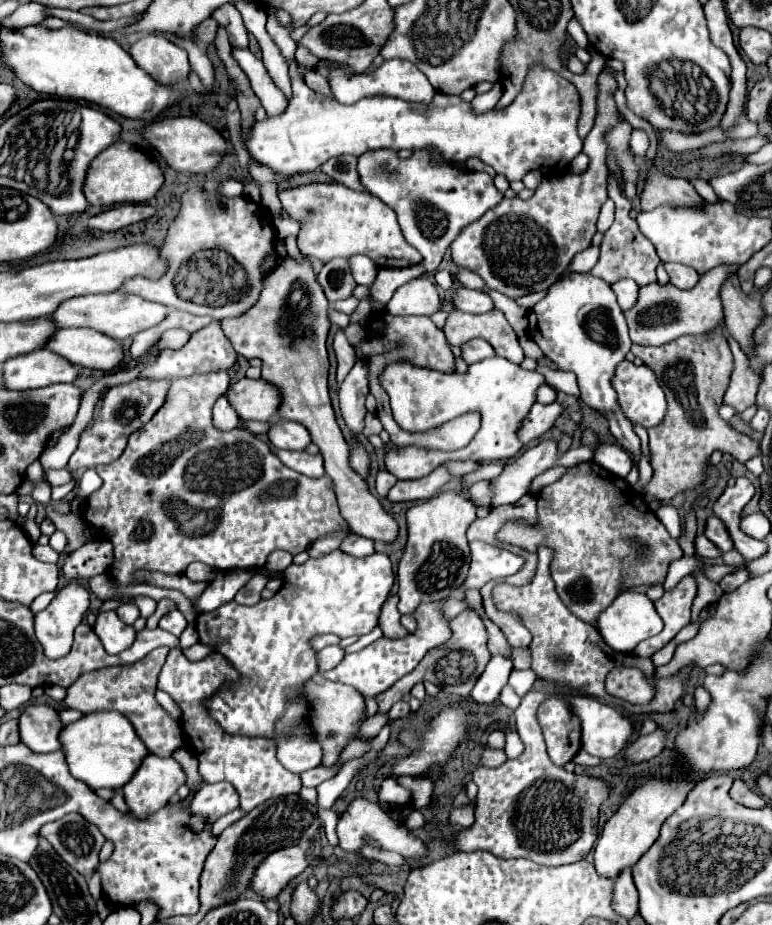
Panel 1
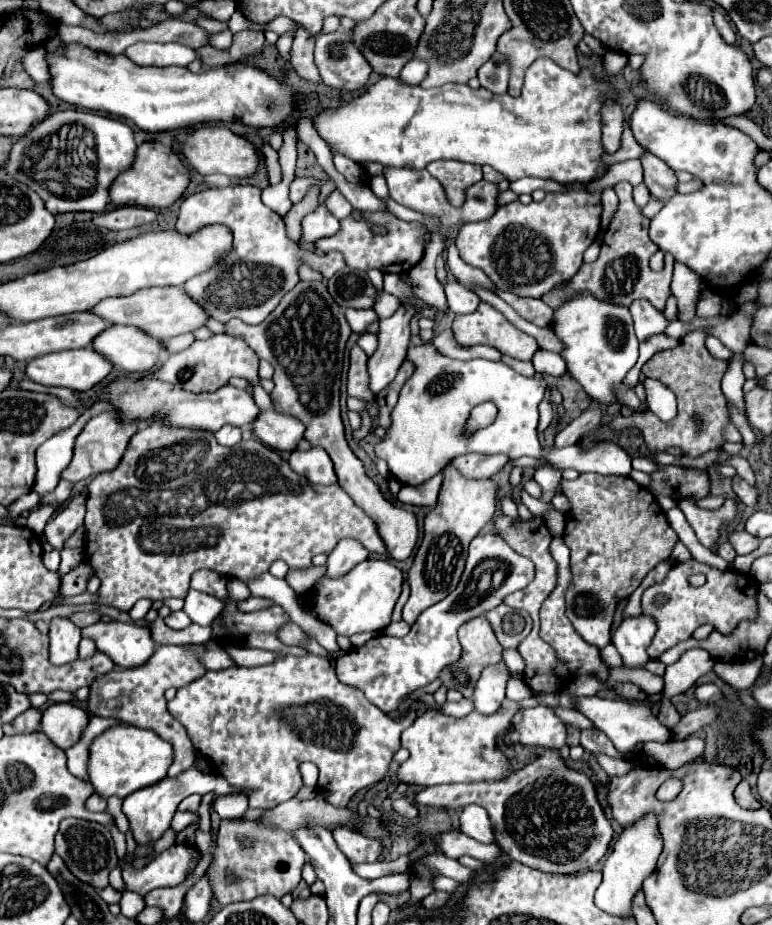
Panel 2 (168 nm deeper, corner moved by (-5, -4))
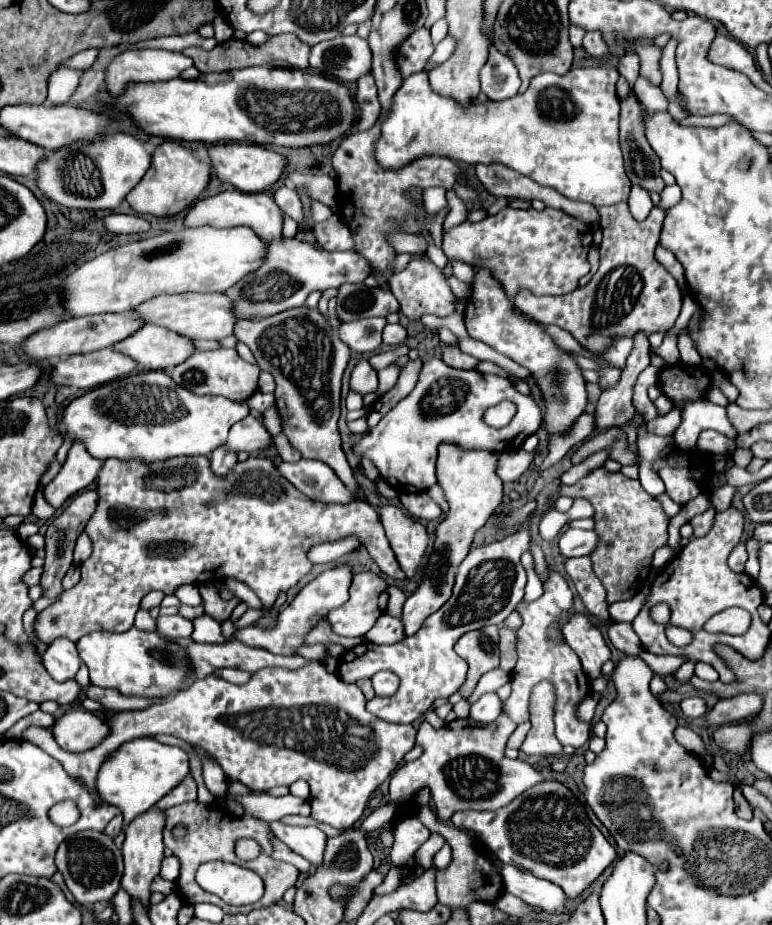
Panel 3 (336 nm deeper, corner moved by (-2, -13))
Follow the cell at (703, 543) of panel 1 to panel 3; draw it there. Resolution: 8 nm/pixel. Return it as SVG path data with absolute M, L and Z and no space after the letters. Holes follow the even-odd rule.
M737 545L733 549L733 553L729 555L729 567L735 571L735 573L743 573L745 569L745 561L747 561L747 551L745 551L745 545Z

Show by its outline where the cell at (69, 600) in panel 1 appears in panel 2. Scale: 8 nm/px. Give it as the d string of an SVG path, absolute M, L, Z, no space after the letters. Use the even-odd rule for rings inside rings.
M52 618L50 622L50 662L56 666L68 664L78 658L78 642L82 630L68 618Z

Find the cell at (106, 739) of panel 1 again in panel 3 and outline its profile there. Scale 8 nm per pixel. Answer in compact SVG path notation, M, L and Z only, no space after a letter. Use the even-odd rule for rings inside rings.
M151 737L133 739L123 743L109 761L105 761L97 775L97 791L99 795L119 807L123 811L123 827L114 843L121 848L125 839L125 828L141 813L151 809L161 797L169 793L169 789L177 787L189 775L189 755L181 747L159 743Z

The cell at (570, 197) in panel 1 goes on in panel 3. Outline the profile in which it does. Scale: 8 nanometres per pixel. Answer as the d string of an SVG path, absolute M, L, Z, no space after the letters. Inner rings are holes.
M505 207L497 215L479 223L463 221L443 231L443 251L469 265L489 267L501 281L509 299L517 289L529 289L537 295L565 295L579 287L579 279L589 273L587 251L591 247L591 227L575 221L559 209L511 209Z

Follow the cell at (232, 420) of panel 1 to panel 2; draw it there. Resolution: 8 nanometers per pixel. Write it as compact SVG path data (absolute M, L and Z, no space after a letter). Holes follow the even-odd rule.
M222 426L218 432L216 432L216 440L222 444L222 446L236 446L240 440L242 440L242 430L236 428L236 426Z

